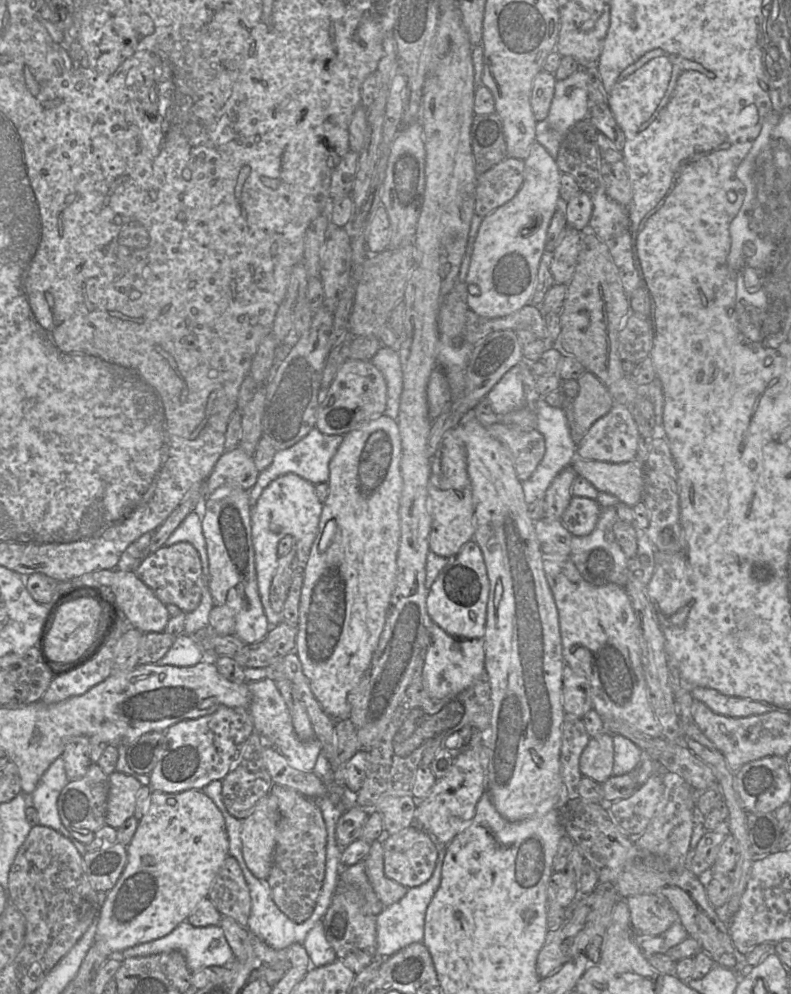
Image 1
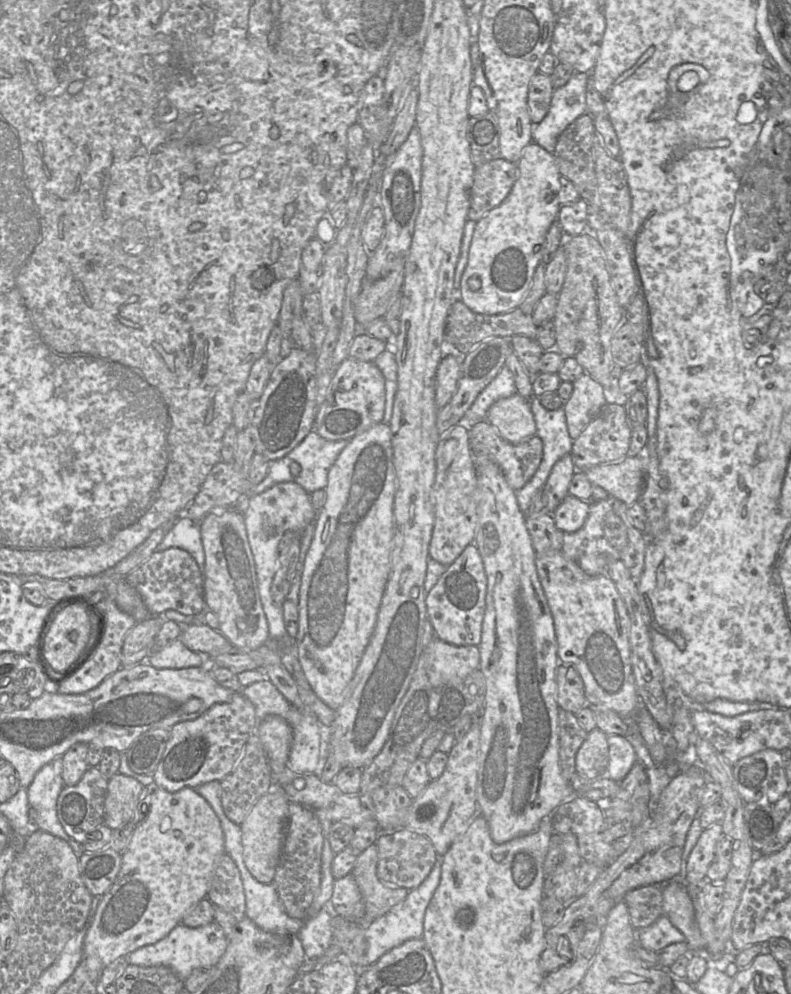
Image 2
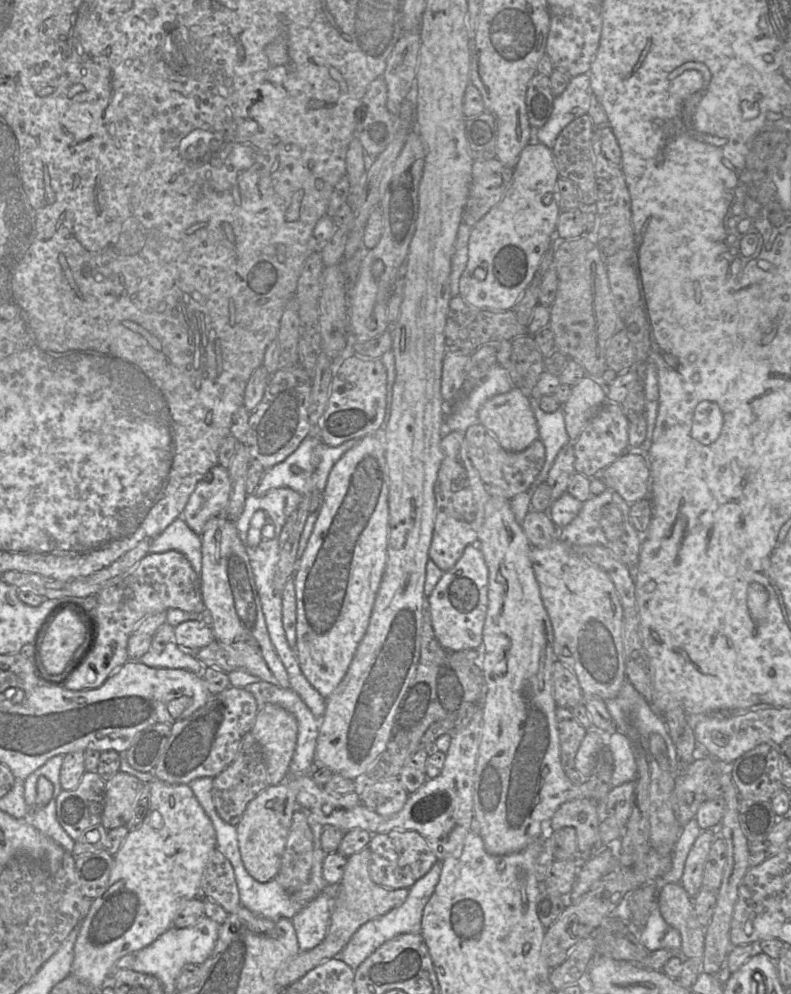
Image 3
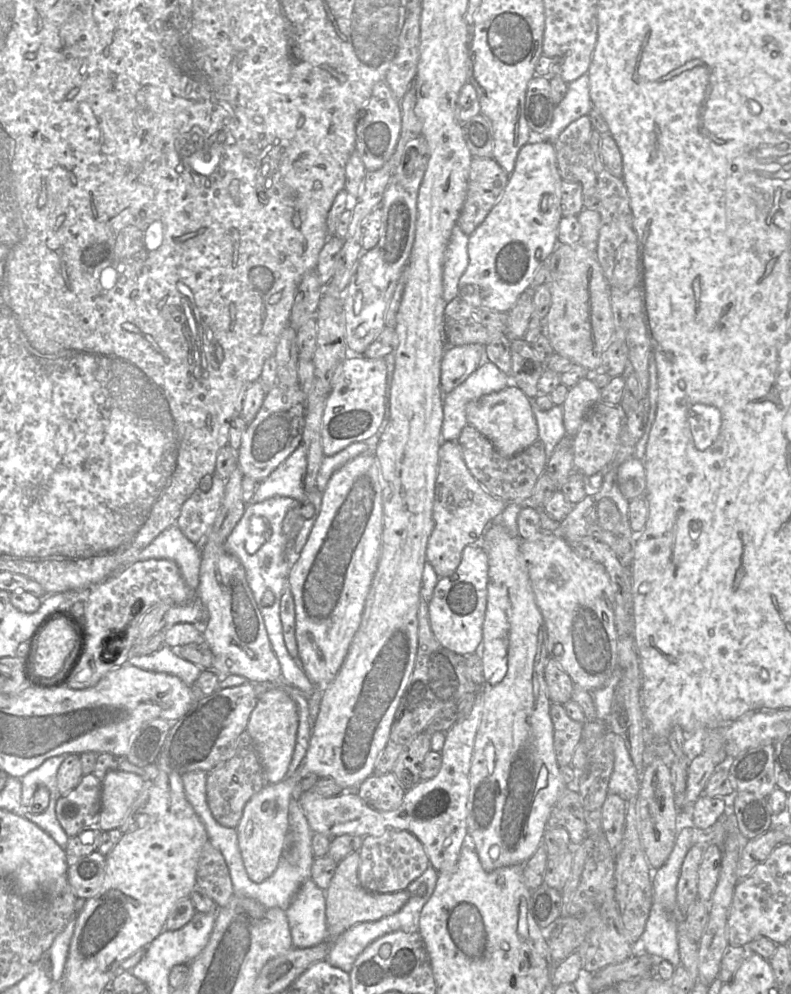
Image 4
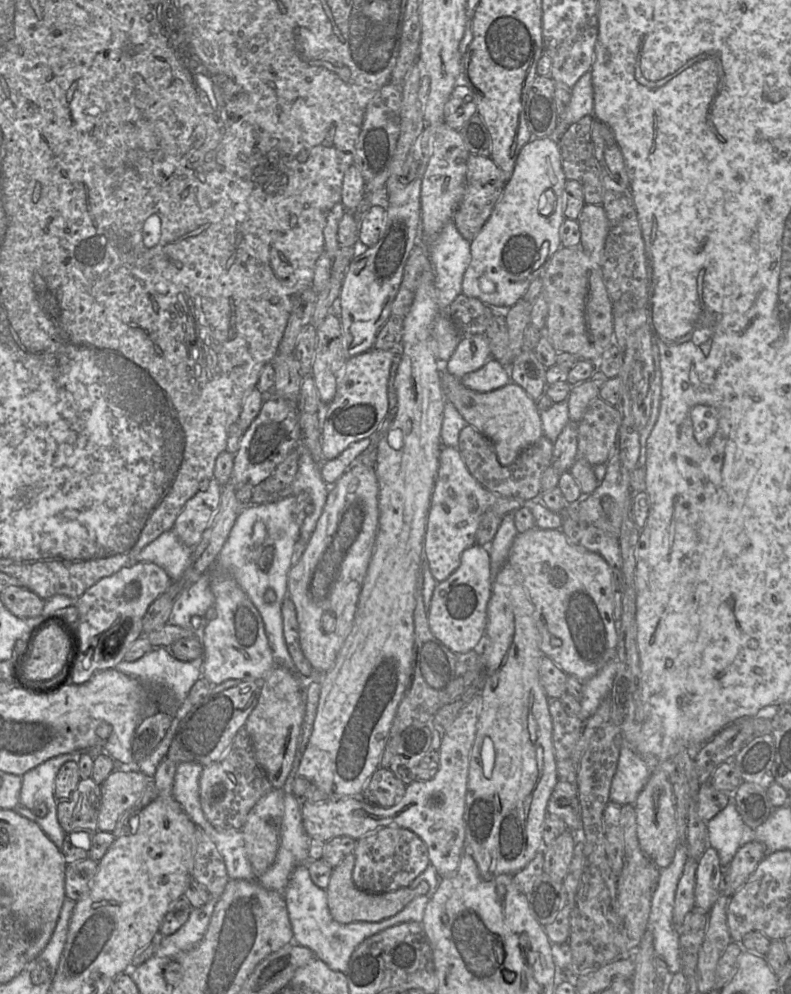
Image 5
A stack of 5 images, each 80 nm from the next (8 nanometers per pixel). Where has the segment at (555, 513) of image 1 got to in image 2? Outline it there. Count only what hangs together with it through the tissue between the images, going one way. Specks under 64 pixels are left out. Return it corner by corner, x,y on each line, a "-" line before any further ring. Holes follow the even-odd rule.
571,453
564,455
554,464
543,487
547,497
547,512
553,513
569,494
569,485
575,472

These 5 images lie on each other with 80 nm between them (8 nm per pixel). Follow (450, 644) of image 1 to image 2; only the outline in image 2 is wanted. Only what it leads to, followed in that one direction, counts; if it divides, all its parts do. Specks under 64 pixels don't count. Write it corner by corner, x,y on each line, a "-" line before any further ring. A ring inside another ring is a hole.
435,638
428,646
426,671
430,683
441,686
448,682
460,682
480,667
480,651
478,646
455,646

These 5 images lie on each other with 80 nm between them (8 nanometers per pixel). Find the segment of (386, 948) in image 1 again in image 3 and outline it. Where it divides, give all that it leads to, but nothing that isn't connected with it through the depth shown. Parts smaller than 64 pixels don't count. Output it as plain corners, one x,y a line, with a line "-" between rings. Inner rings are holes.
437,861
421,879
409,888
407,899
402,905
362,925
335,958
341,959
356,970
366,958
388,940
400,934
420,934
423,911
439,882
440,874
441,862

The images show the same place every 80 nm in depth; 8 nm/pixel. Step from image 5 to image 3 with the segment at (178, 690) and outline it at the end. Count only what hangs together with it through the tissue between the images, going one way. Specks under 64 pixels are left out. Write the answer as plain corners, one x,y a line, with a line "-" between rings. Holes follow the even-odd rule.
175,641
169,642
161,652
147,652
137,661
151,668
184,669
197,675
205,669
193,652
183,650

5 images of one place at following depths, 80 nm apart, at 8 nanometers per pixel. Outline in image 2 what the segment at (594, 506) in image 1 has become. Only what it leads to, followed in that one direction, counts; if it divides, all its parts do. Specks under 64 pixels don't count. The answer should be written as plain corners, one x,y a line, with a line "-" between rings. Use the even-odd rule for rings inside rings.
568,494
552,513
556,526
564,533
578,531
584,525
592,500
581,500

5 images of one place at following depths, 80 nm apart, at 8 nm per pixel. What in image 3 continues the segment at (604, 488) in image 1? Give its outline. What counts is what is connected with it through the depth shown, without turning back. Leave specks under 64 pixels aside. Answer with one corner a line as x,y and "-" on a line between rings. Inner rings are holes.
628,448
600,473
600,477
607,488
616,491
629,504
649,497
649,452

